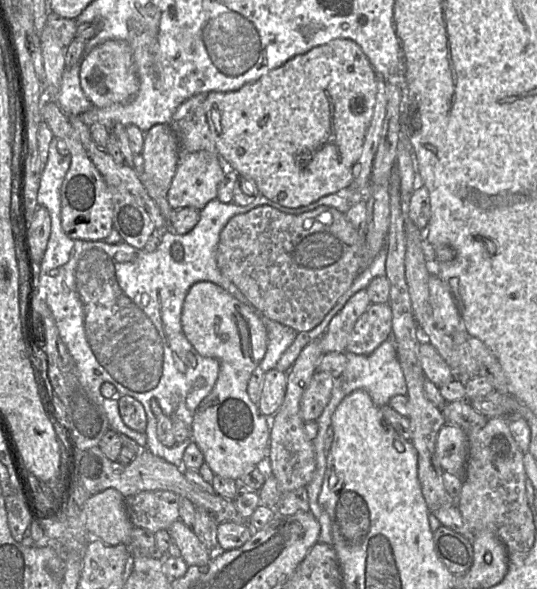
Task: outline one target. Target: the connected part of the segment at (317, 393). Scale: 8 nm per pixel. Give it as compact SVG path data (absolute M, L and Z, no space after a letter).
M325 371L315 372L300 401L303 421L316 421L331 398L334 377Z

